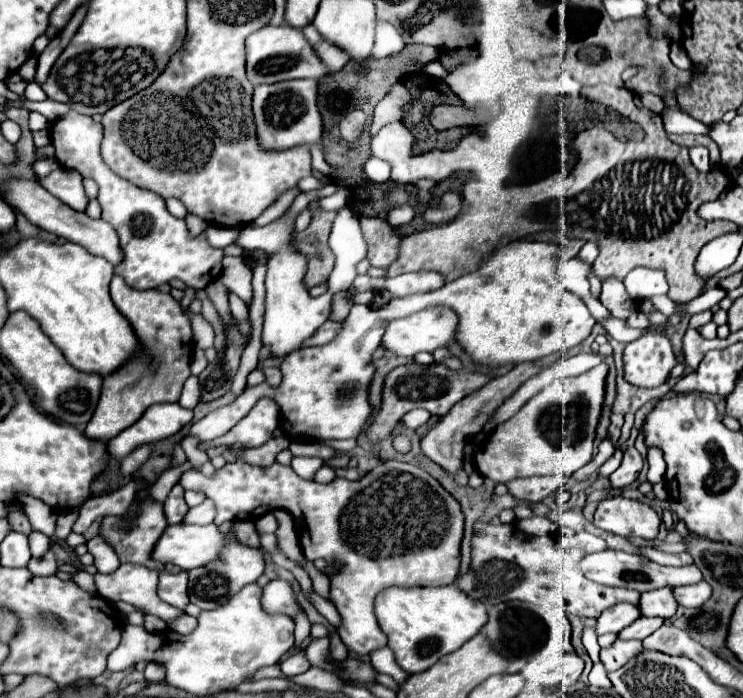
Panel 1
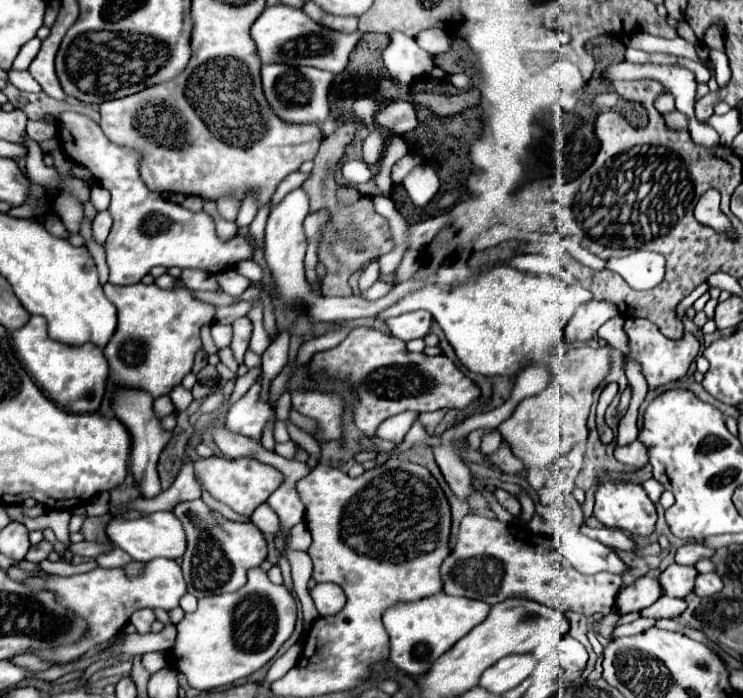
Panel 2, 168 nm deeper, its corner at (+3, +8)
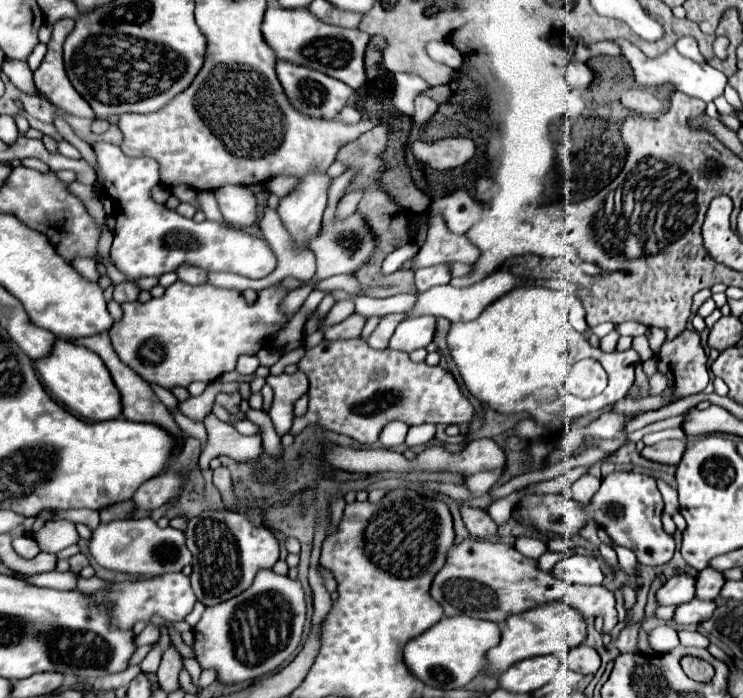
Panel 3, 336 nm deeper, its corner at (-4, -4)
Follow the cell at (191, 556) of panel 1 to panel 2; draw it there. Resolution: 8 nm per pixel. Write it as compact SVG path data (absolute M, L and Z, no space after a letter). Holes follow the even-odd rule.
M153 512L137 520L123 520L113 516L105 528L105 534L117 548L125 550L133 560L141 560L141 562L149 562L159 556L175 560L175 558L181 558L187 548L185 530L181 528L181 522L173 512Z

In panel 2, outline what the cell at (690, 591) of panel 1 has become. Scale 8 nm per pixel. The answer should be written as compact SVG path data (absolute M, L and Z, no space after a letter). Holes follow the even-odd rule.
M699 574L697 580L695 580L695 588L693 588L693 594L697 596L713 596L717 594L719 590L723 588L723 582L717 574Z

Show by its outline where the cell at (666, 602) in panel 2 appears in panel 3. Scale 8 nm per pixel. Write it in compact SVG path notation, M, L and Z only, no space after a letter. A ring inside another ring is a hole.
M692 598L692 602L678 606L674 620L680 624L700 624L700 622L708 620L714 610L716 610L716 604L712 600Z

